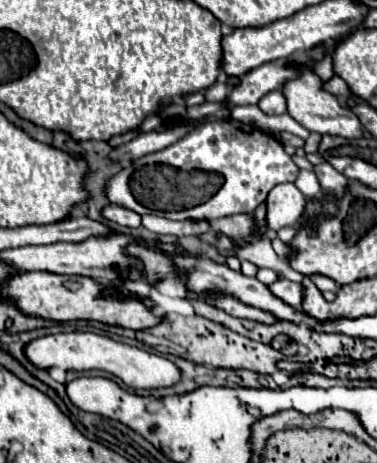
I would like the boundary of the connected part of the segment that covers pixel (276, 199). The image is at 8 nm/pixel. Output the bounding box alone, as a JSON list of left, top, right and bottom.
[267,183,307,231]

